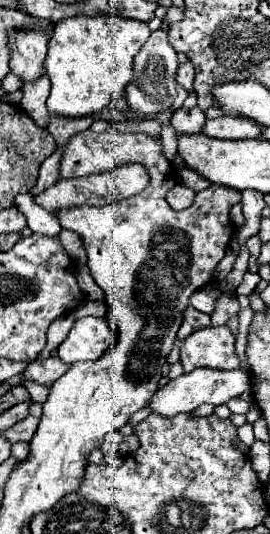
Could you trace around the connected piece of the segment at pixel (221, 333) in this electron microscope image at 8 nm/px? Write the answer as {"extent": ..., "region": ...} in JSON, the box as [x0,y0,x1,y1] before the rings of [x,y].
{"extent":[181,325,239,373],"region":[[[227,325],[205,327],[191,333],[181,345],[181,365],[189,373],[195,367],[239,369],[235,355],[235,335]]]}

